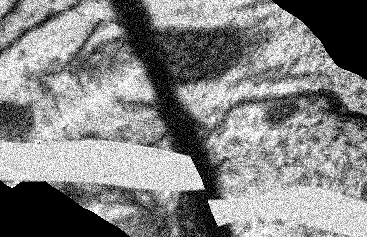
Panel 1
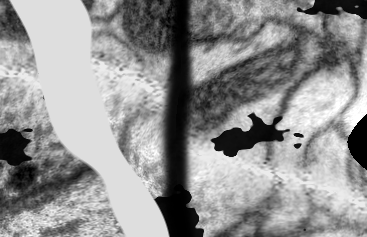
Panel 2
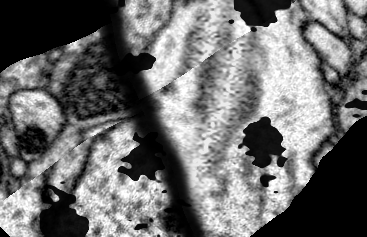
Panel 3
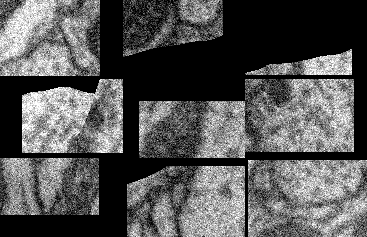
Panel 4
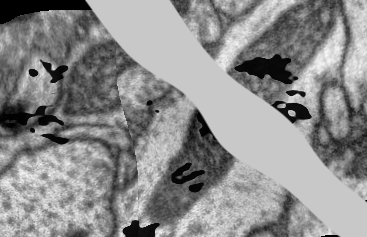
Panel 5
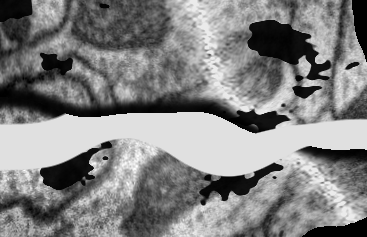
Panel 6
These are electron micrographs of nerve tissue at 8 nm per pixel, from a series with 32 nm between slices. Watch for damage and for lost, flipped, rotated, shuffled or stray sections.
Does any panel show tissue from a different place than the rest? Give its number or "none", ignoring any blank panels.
none

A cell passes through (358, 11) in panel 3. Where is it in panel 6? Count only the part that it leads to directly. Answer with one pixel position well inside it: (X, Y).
(353, 76)

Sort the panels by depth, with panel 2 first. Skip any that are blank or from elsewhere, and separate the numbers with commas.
2, 4, 3, 5, 1, 6

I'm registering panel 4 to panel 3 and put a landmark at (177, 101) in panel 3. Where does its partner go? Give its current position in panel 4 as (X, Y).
(212, 153)

